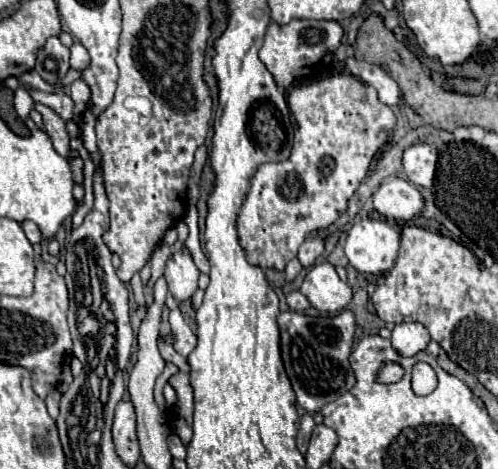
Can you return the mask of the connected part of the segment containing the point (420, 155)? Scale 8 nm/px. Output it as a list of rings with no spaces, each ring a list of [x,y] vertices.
[[[421,143],[421,145],[413,145],[403,153],[403,173],[405,177],[419,187],[433,187],[433,179],[435,179],[435,169],[437,169],[437,149]]]

